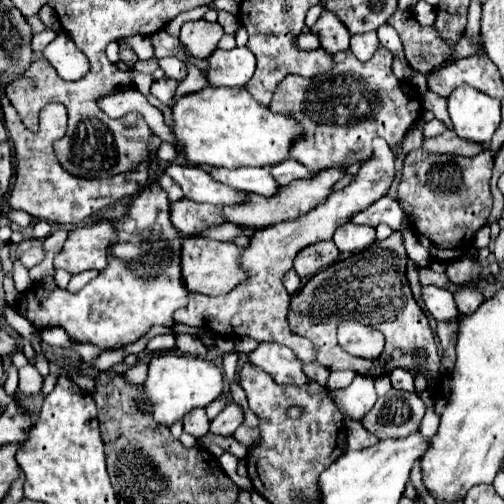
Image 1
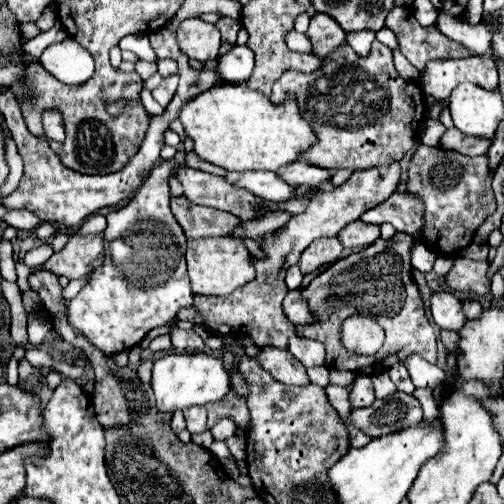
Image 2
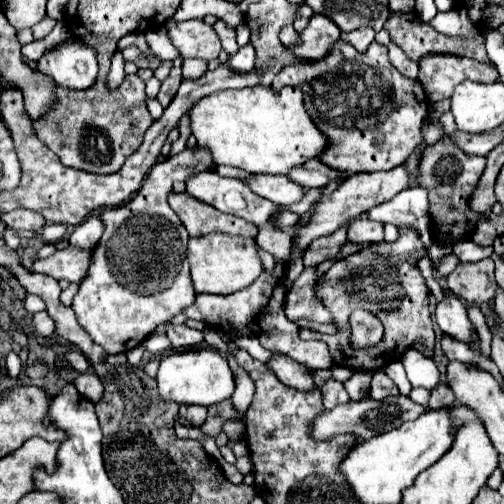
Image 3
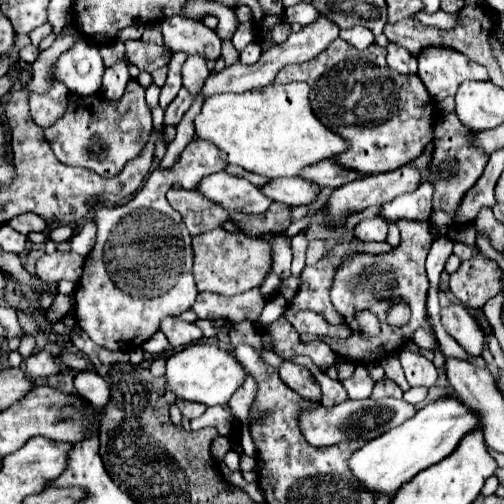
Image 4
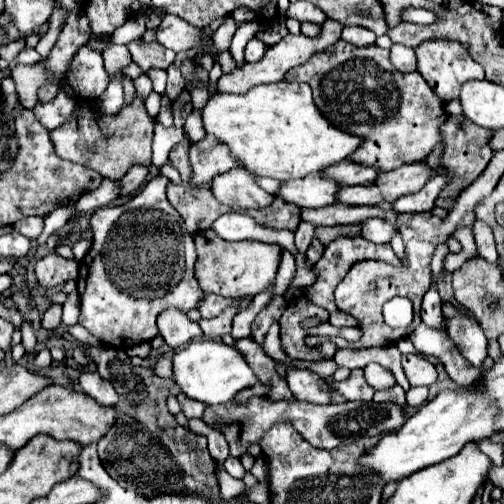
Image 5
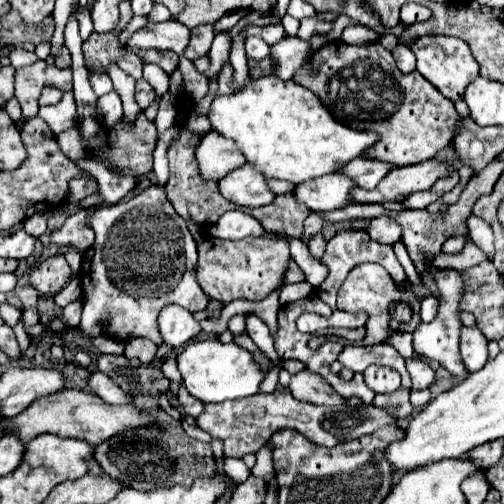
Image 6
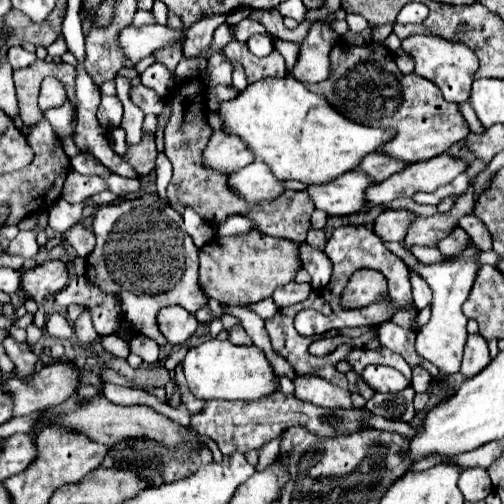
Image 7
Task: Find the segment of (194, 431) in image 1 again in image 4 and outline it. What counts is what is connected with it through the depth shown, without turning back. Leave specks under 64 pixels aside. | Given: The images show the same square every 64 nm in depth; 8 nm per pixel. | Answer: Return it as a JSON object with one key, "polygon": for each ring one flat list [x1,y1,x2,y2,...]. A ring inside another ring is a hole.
{"polygon":[[176,400,176,406,180,408,182,416,184,416,184,418,188,418,188,420,194,420,194,418,202,416,202,414,204,414,204,410,206,410,206,406,204,406,204,404,184,402,184,400]]}

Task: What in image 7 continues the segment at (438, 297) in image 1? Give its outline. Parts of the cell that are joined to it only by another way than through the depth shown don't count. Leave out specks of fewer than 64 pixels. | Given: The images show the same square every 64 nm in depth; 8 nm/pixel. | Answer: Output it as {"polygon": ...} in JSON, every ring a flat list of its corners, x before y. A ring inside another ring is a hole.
{"polygon":[[468,334,466,338,466,346,464,346,464,360,462,360,462,374,474,376,476,372,480,372,486,364,490,362,490,354,488,354,488,344,480,334]]}

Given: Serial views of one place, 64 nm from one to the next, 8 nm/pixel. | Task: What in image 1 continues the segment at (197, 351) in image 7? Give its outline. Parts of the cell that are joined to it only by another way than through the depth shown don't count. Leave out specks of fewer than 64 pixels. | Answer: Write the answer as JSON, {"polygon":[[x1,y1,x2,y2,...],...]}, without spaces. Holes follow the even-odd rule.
{"polygon":[[164,352,164,356,154,356,148,364,148,378,142,384,142,394,152,404,152,418,156,424,172,426,176,420,182,420,190,410,208,406,224,390,222,372,208,360,198,356,176,356]]}

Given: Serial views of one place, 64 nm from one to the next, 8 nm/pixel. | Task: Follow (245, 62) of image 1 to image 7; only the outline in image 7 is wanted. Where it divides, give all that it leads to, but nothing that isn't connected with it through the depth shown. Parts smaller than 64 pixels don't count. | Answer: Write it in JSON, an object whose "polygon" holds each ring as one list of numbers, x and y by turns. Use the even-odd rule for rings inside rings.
{"polygon":[[262,34,252,36,246,44,248,44,248,48,254,52,254,56,258,56,258,58,264,58,264,56,268,56,268,54,274,50,272,40,270,40,268,36,262,36]]}

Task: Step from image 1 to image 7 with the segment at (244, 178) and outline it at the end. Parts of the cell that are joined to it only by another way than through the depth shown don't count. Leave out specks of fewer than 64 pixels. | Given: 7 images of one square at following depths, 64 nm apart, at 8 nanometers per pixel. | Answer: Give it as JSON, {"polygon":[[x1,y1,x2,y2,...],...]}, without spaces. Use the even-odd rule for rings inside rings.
{"polygon":[[352,170,340,176,340,180,330,180,330,184,312,184,306,192,312,196,314,208,328,216,348,216,364,210,364,192,370,184,366,174]]}

